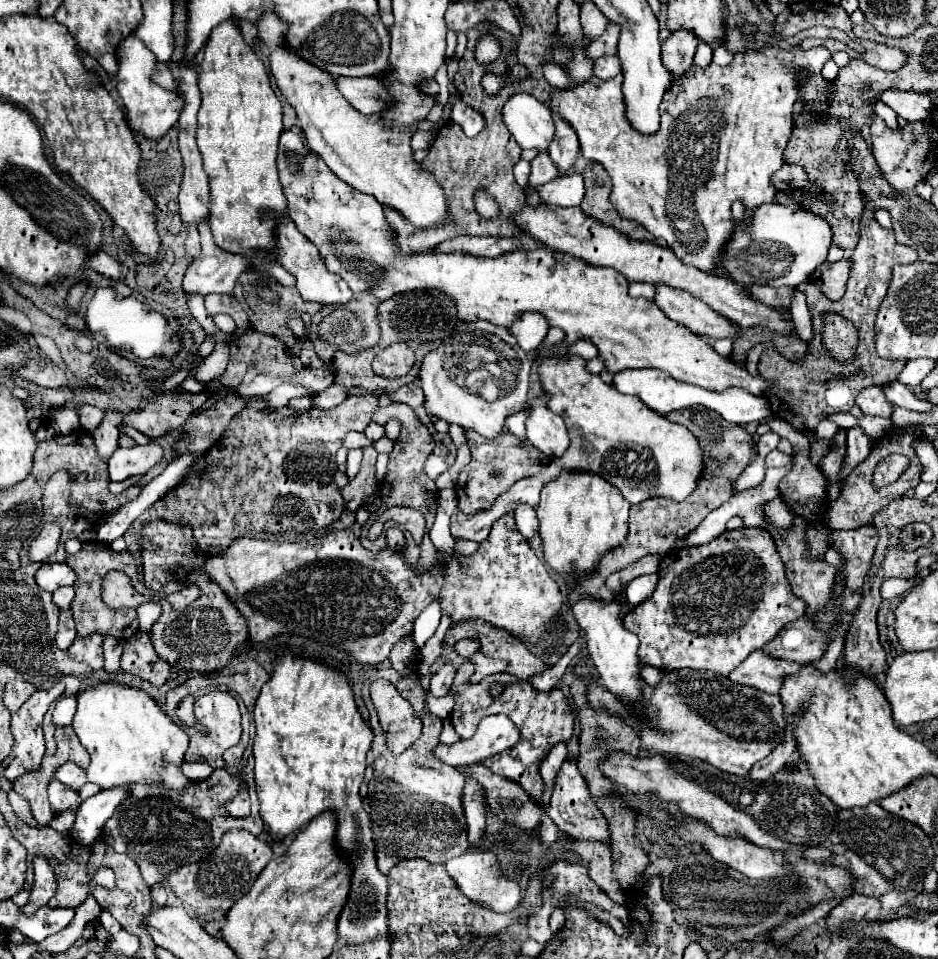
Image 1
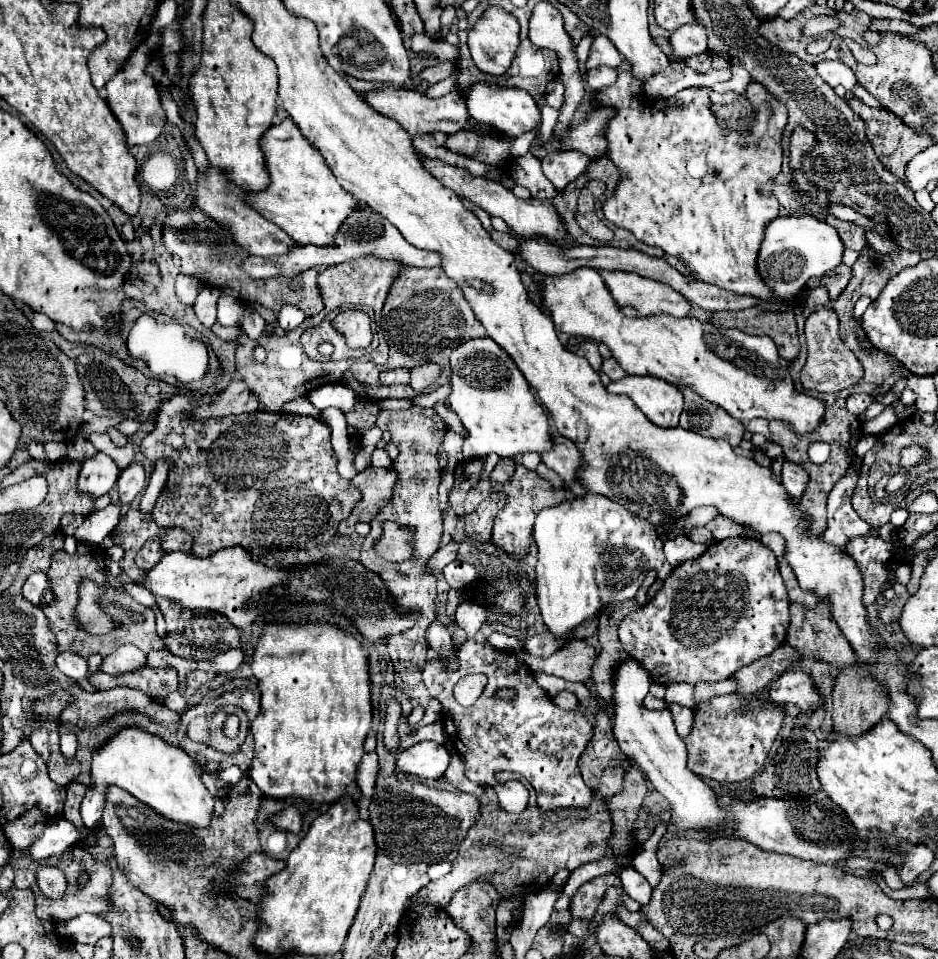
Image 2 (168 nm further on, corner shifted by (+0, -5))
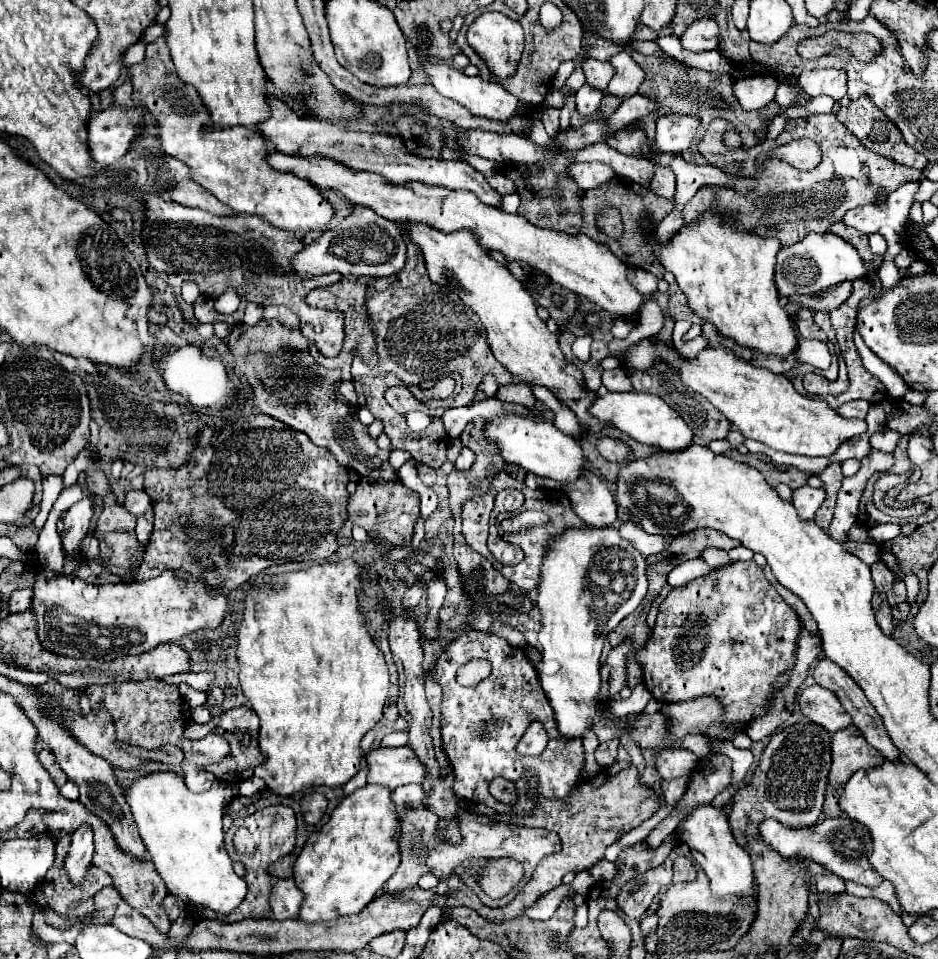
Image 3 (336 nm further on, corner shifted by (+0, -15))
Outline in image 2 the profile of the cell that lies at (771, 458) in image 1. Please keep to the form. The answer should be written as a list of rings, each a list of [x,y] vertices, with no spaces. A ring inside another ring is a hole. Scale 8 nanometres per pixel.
[[[786,460],[784,466],[782,466],[782,484],[784,484],[784,488],[788,490],[788,494],[790,494],[792,498],[800,498],[802,492],[804,492],[806,482],[808,482],[806,472],[804,472],[798,464]]]

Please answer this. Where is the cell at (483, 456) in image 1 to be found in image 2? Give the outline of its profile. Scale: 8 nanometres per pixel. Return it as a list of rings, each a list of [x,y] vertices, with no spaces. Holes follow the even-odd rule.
[[[488,454],[484,460],[484,468],[482,468],[482,474],[480,474],[480,480],[476,482],[474,490],[468,492],[466,496],[466,502],[464,502],[464,508],[466,508],[466,514],[472,514],[480,502],[488,500],[492,494],[504,494],[506,496],[506,504],[504,508],[496,514],[494,518],[494,532],[492,532],[492,540],[502,546],[508,554],[512,554],[514,558],[518,556],[524,556],[528,552],[528,544],[530,544],[530,536],[532,536],[532,524],[534,524],[534,518],[536,514],[546,508],[546,506],[556,506],[560,502],[564,502],[568,498],[568,490],[558,490],[554,488],[546,478],[542,478],[536,470],[528,470],[526,466],[522,464],[516,464],[516,472],[512,476],[510,482],[506,482],[504,486],[496,486],[496,484],[490,484],[488,482],[488,476],[490,472],[494,470],[494,466],[502,460],[500,456],[496,454]]]

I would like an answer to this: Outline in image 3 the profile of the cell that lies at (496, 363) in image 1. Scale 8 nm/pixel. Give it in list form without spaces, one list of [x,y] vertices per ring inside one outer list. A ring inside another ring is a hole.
[[[516,414],[496,416],[484,428],[484,434],[500,448],[500,454],[506,462],[518,464],[520,468],[534,472],[542,478],[552,478],[560,484],[574,482],[582,472],[586,472],[586,456],[576,438],[562,434],[552,422],[522,418]]]

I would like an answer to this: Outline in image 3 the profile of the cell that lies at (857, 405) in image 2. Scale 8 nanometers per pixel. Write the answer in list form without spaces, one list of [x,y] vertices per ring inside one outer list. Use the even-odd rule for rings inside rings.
[[[854,400],[854,402],[842,404],[838,408],[838,412],[842,416],[846,416],[846,418],[860,418],[860,420],[864,420],[866,414],[868,414],[868,408],[870,408],[870,404],[866,400]]]

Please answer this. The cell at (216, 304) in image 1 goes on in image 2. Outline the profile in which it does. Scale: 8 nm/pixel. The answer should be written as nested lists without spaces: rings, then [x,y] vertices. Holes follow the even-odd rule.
[[[206,286],[198,298],[196,298],[196,304],[194,304],[194,312],[198,316],[198,320],[206,326],[206,328],[212,328],[212,324],[216,322],[216,304],[218,304],[218,298],[220,298],[220,292],[216,288],[210,288]]]

